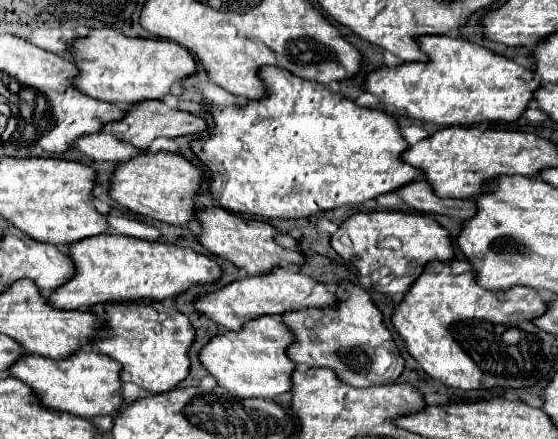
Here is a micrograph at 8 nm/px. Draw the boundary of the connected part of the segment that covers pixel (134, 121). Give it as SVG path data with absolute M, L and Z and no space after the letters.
M155 100L155 102L137 102L137 106L131 106L131 108L125 112L125 116L123 116L121 120L105 124L101 132L113 134L115 138L133 144L135 148L145 150L145 148L149 148L149 144L151 144L153 138L159 138L159 136L165 136L165 138L193 136L193 134L203 132L205 128L207 128L207 124L205 124L203 118L199 118L199 116L195 116L195 114L189 114L189 112L173 110L173 108L165 106L161 100Z

